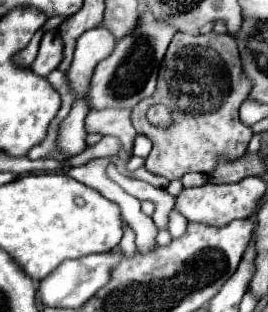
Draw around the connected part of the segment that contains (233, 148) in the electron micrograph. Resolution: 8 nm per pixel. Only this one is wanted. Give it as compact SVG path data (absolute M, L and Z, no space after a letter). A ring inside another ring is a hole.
M214 31L206 35L176 33L162 61L156 93L132 109L134 129L152 141L146 169L174 181L190 171L210 173L222 157L236 159L238 155L244 155L252 129L240 123L238 109L248 93L250 79L246 79L242 71L238 45L232 35L220 35ZM154 103L166 103L170 107L174 123L168 129L150 127L146 121L146 111Z

